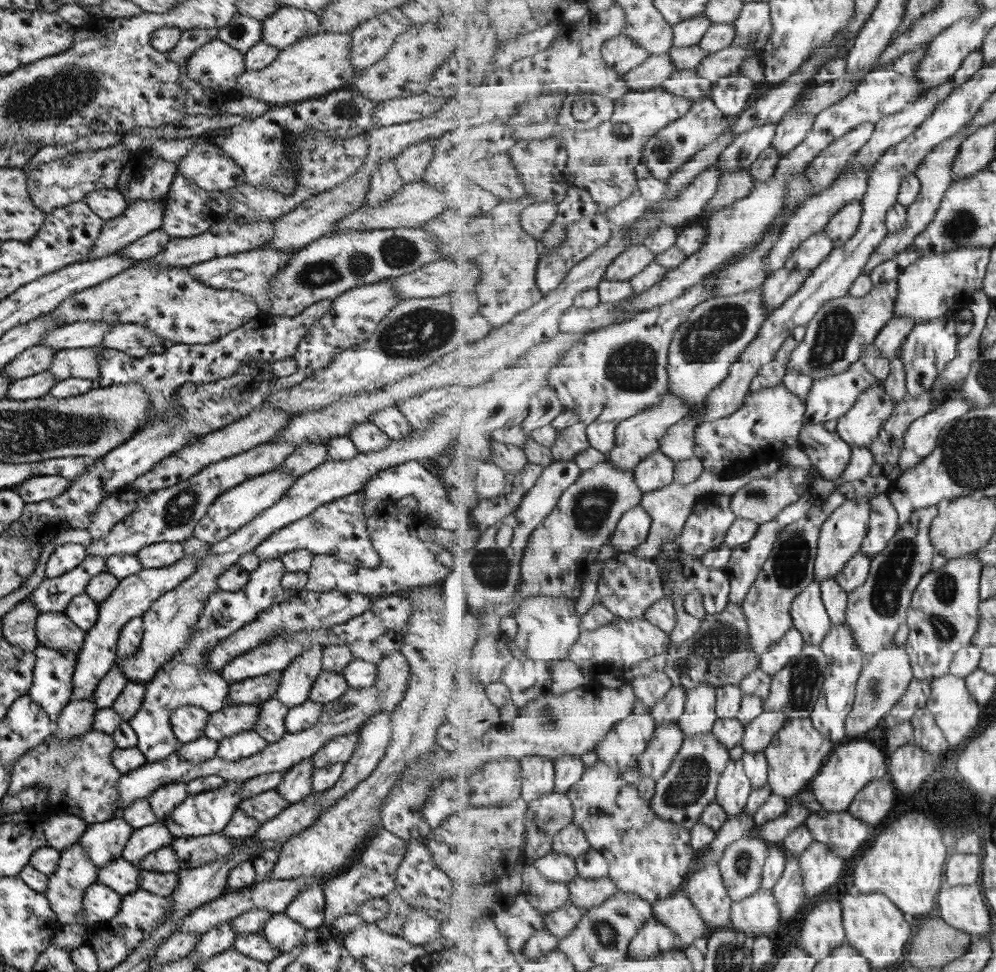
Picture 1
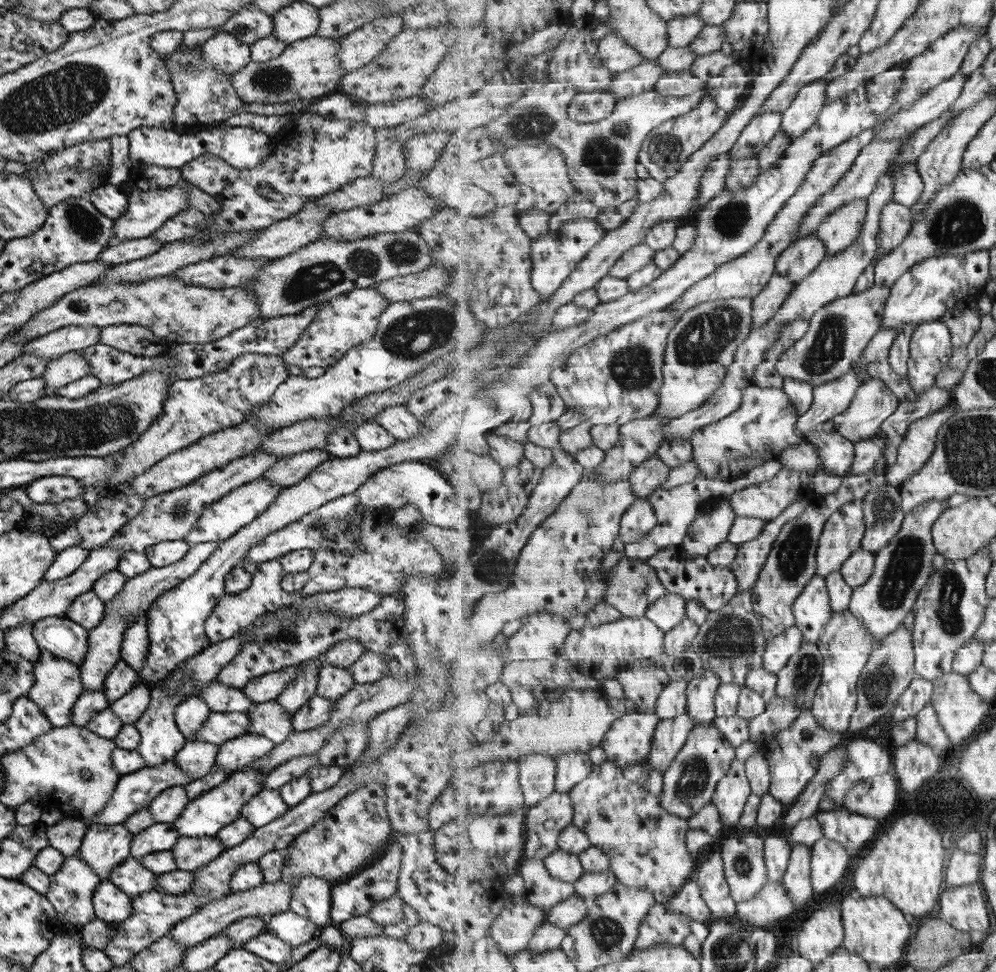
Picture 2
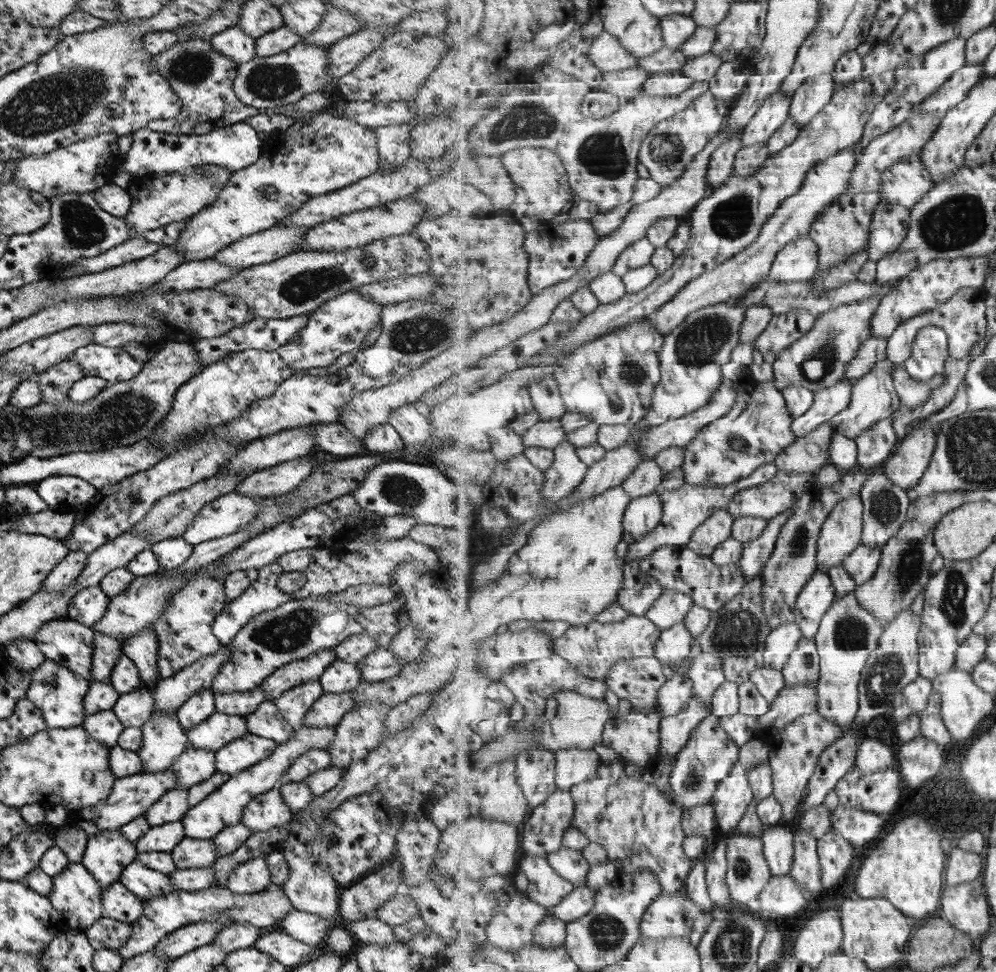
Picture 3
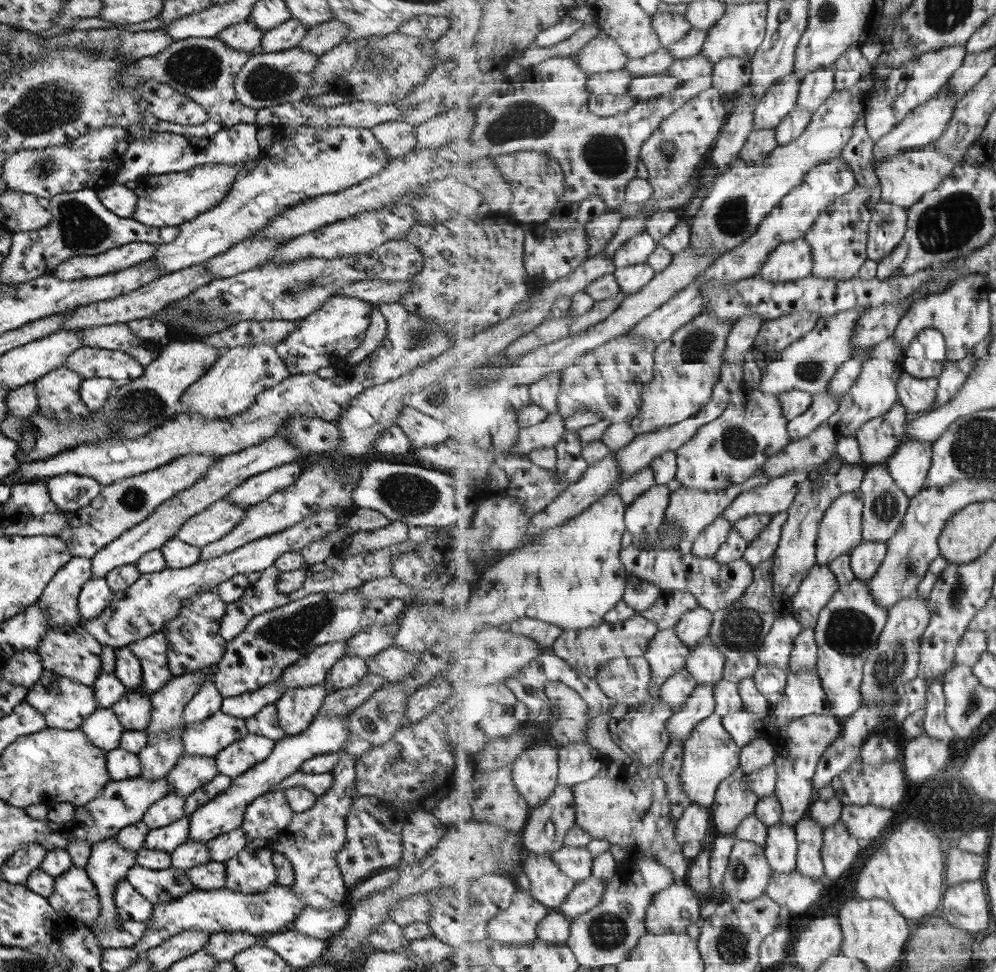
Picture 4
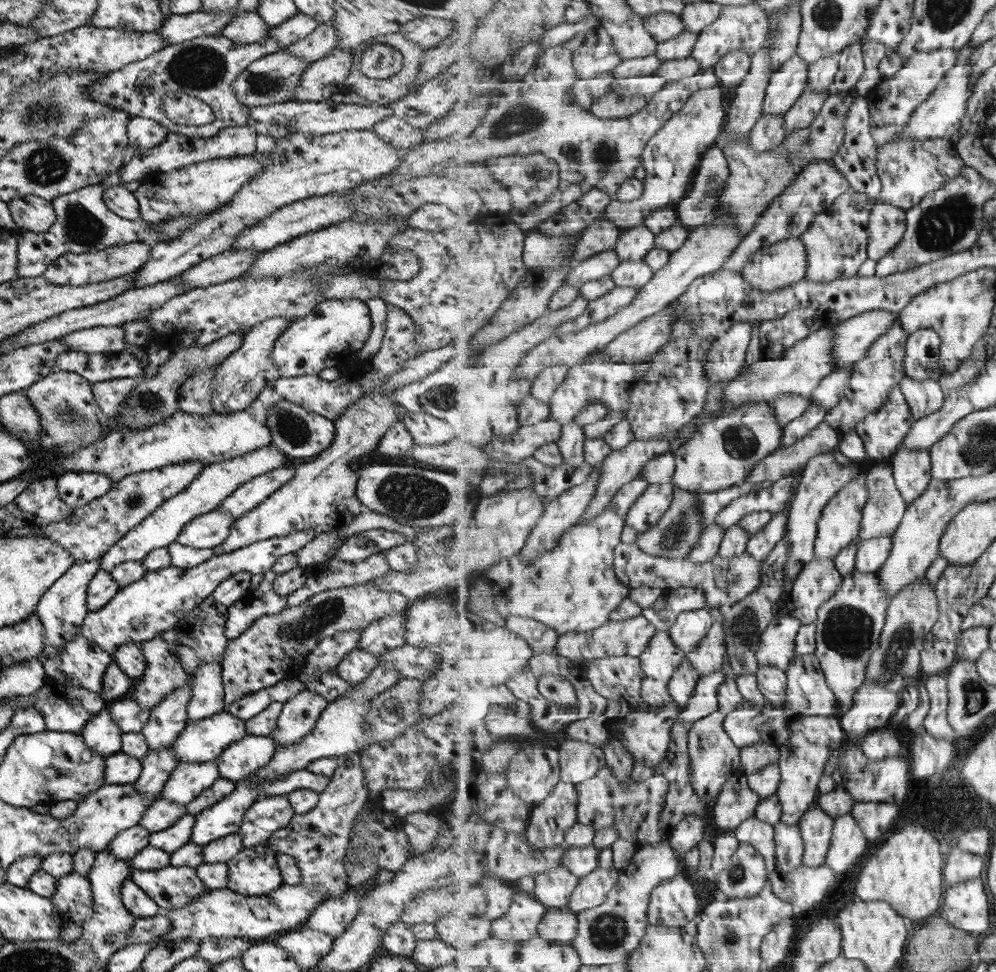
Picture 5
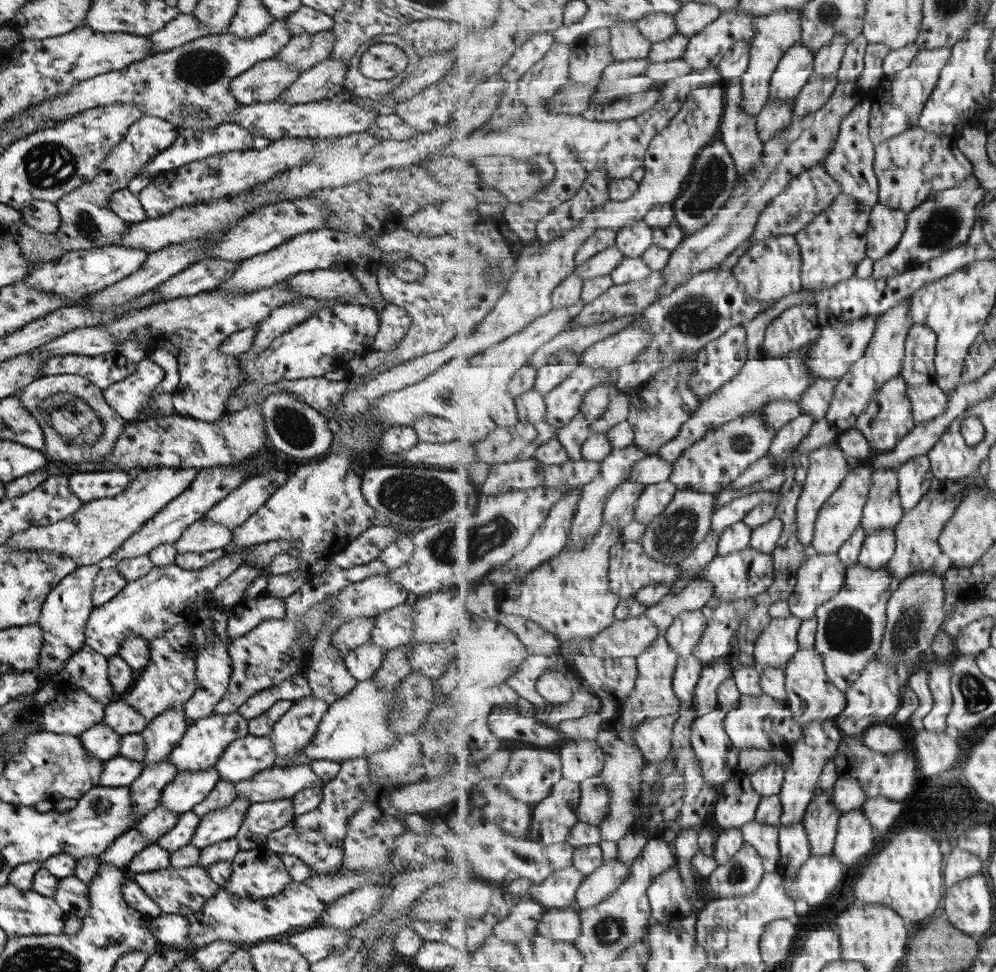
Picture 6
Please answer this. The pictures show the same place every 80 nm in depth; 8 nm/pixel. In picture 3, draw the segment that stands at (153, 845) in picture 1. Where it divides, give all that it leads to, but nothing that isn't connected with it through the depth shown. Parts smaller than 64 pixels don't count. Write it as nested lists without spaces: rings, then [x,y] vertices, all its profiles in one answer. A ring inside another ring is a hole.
[[[180,820],[166,822],[159,826],[150,826],[135,842],[135,850],[139,852],[167,852],[183,838],[183,825]]]

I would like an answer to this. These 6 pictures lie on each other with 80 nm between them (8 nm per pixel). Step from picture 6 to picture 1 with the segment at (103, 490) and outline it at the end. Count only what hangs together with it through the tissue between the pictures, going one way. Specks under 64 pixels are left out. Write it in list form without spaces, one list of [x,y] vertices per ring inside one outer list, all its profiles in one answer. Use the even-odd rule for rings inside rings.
[[[30,476],[15,486],[14,490],[24,503],[36,503],[49,500],[62,493],[69,481],[62,476]]]

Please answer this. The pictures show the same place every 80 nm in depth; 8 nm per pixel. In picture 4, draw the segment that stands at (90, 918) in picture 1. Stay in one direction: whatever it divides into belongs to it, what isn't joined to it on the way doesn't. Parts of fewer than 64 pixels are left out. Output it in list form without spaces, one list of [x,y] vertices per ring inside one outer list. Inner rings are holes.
[[[125,879],[115,885],[113,904],[121,921],[143,921],[152,911],[152,903],[147,902]]]

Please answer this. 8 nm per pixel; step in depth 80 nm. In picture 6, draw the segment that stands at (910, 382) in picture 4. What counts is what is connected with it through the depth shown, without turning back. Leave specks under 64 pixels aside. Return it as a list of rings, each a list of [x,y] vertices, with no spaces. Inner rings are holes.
[[[938,383],[909,385],[908,393],[917,424],[932,421],[948,409],[948,393]]]

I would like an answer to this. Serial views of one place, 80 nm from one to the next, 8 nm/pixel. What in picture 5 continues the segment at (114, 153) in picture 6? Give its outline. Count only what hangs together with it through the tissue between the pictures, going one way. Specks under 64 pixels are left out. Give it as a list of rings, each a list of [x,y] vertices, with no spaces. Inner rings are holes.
[[[142,117],[131,118],[126,126],[128,145],[126,146],[126,156],[122,166],[133,153],[146,151],[148,148],[159,144],[167,136],[167,133],[168,130],[161,127],[159,123],[155,123],[155,121]],[[118,166],[100,184],[77,190],[74,193],[63,194],[50,200],[55,220],[45,232],[17,232],[17,278],[36,277],[44,274],[45,269],[53,264],[56,258],[60,258],[65,253],[95,253],[110,246],[131,242],[149,243],[151,240],[158,243],[166,238],[161,231],[154,232],[145,221],[123,220],[104,205],[101,197],[103,190],[113,188],[113,186],[121,186],[121,167]]]

